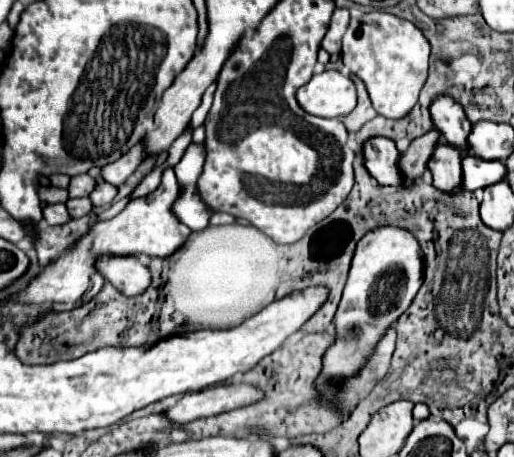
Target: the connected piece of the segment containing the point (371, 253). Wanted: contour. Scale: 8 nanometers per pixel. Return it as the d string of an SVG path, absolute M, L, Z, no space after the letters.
M393 225L379 227L379 229L373 229L371 233L367 233L359 241L353 261L351 261L349 279L343 289L343 297L341 297L341 303L339 303L339 309L335 315L335 331L337 331L339 341L335 341L323 357L323 373L321 373L323 377L317 381L319 389L335 387L343 377L351 377L357 369L361 369L361 365L367 361L371 349L377 345L379 337L411 305L421 283L423 283L423 255L421 255L419 241L415 239L415 235L411 231L405 231L405 229L399 229Z

